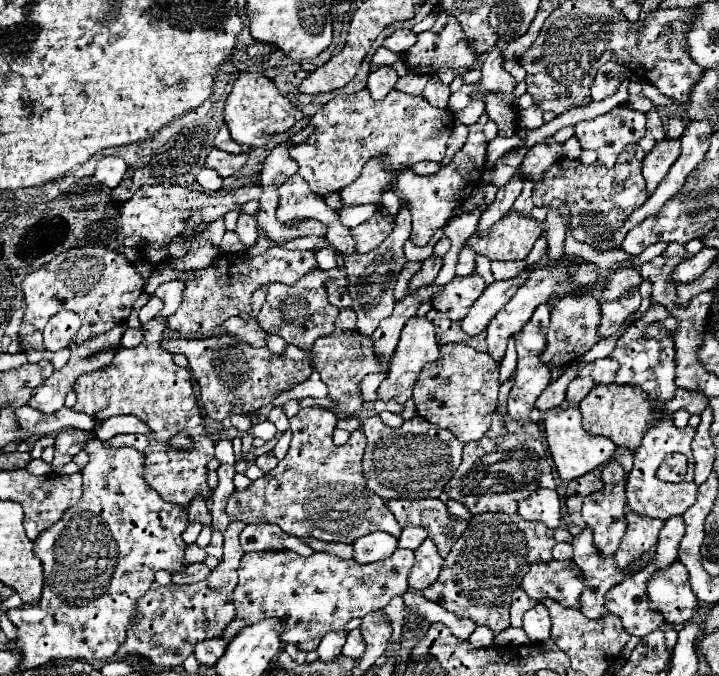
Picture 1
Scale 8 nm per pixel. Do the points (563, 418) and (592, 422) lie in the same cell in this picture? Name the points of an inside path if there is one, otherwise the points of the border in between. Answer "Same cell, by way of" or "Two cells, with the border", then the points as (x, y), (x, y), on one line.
Two cells, with the border (578, 407), (582, 414), (582, 427), (584, 431), (593, 436), (610, 439), (617, 446)

